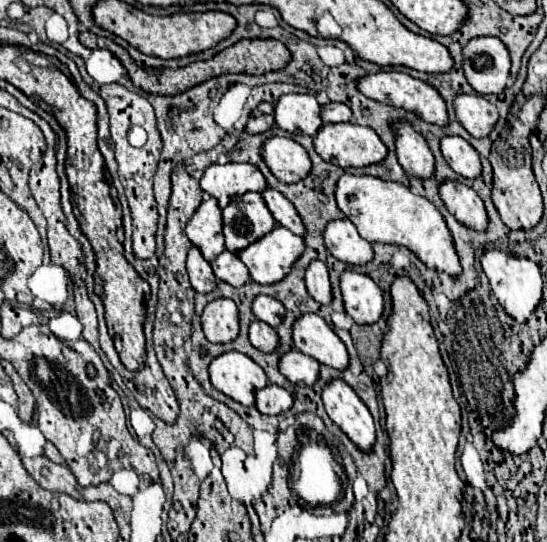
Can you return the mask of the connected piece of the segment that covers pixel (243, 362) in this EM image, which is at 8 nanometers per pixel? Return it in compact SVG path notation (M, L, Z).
M225 352L209 364L211 384L225 396L245 404L255 404L255 392L267 384L267 376L249 356L241 352Z

